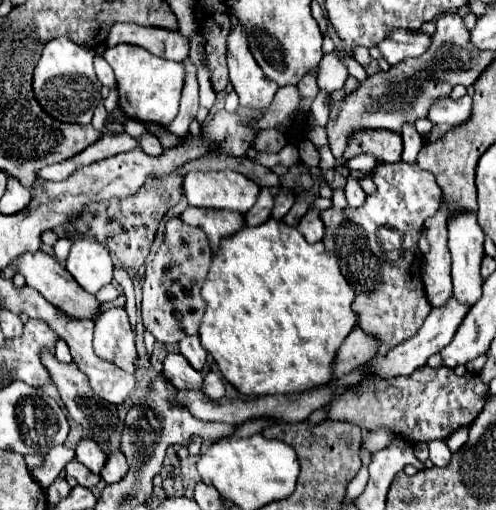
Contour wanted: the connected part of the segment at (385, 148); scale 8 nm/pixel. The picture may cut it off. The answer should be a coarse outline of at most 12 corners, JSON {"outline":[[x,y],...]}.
{"outline":[[360,130],[350,136],[344,160],[372,154],[398,162],[402,138],[390,130]]}

